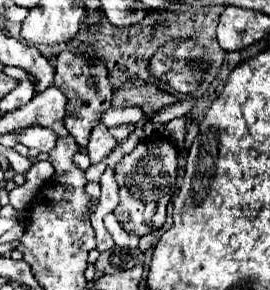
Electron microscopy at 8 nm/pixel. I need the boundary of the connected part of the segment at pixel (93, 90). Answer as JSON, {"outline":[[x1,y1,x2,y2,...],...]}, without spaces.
{"outline":[[78,44,74,52,64,50,56,58,56,76,54,76,56,86,68,98,64,126,74,136,76,144,82,146,82,148,88,146,90,132,100,122,102,112,106,112,110,108,110,100,112,100,112,86,110,86,110,82,106,78,106,68,104,68,104,64,100,60,92,60,90,58,92,54,94,54,94,48,88,46,88,44]]}

